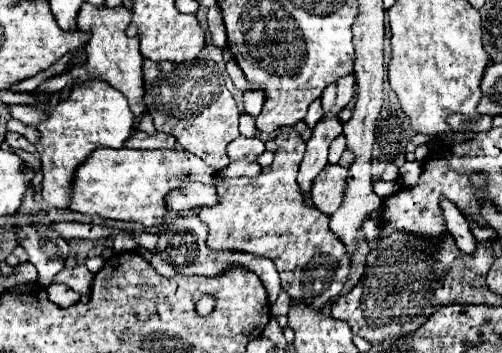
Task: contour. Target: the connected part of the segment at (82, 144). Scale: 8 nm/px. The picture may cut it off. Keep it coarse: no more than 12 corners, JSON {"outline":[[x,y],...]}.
{"outline":[[85,80],[51,110],[37,152],[43,200],[69,208],[77,166],[123,148],[127,98]]}

